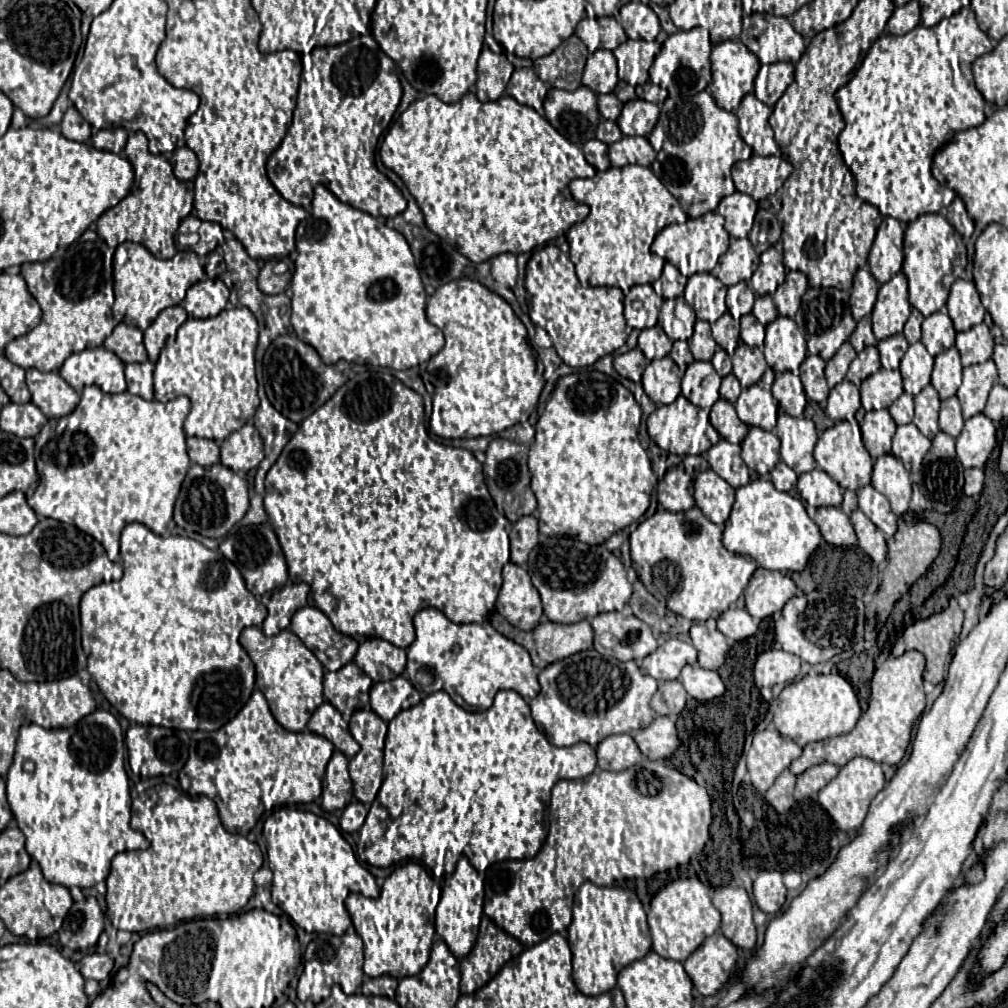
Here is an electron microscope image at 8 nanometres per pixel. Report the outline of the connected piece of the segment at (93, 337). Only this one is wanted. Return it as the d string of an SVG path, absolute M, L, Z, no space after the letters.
M79 238L47 262L21 264L21 276L25 278L33 298L39 302L43 316L39 326L7 344L5 354L13 364L25 370L37 368L41 372L53 372L59 370L71 354L103 344L117 324L103 292L105 286L113 282L111 258L113 252L101 238Z

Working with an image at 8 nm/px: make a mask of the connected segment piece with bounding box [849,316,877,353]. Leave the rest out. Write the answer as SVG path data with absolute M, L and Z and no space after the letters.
M865 316L859 320L855 332L849 336L849 342L857 353L861 352L865 346L875 346L877 340L873 336L873 330L871 330L871 318Z

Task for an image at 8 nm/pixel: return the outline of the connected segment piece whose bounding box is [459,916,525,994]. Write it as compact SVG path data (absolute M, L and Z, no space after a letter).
M483 916L473 950L459 963L461 994L473 994L473 990L485 986L485 982L489 982L489 978L523 948L525 946L517 938L501 930L491 918Z

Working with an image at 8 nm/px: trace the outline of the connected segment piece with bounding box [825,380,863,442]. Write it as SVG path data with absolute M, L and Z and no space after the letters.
M843 380L843 382L839 382L835 388L831 388L825 414L827 414L829 418L833 418L833 426L835 426L837 422L849 422L849 424L851 424L851 430L853 430L853 436L863 442L860 425L855 417L859 408L861 408L859 388L857 388L853 382Z

